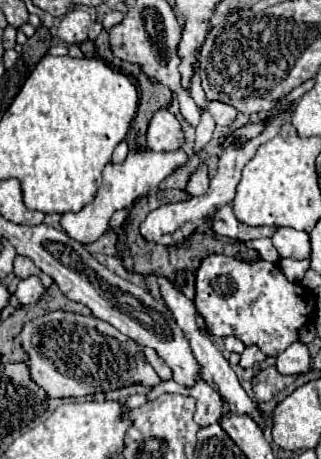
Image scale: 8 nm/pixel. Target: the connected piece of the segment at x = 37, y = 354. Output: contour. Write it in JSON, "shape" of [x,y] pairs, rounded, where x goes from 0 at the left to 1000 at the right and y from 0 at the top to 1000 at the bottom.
{"shape":[[[218,678],[143,682],[81,704],[56,743],[93,773],[100,830],[143,847],[156,865],[268,865],[318,852],[318,843],[336,856],[405,839],[486,843],[505,834],[430,747],[293,686],[262,691]]]}

